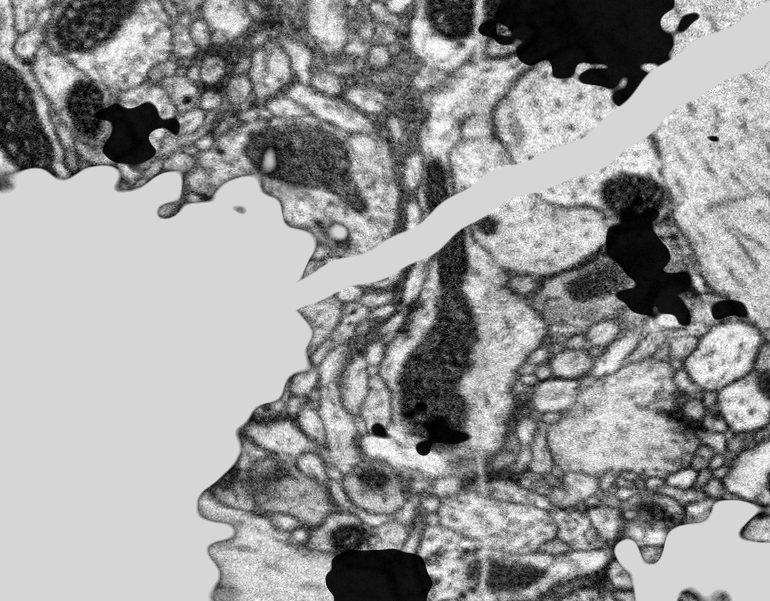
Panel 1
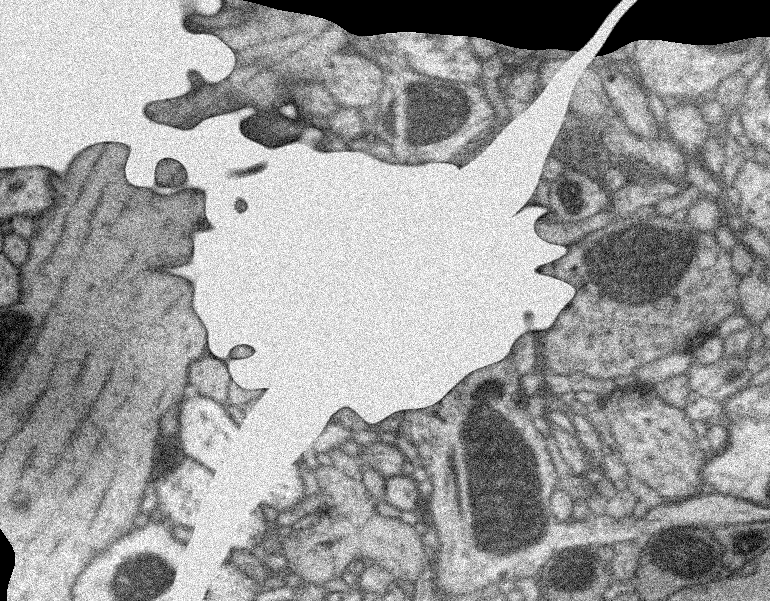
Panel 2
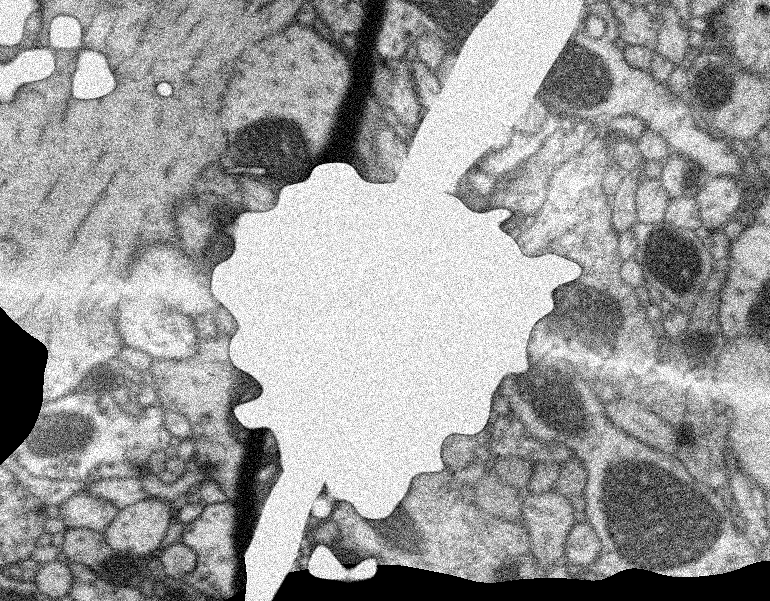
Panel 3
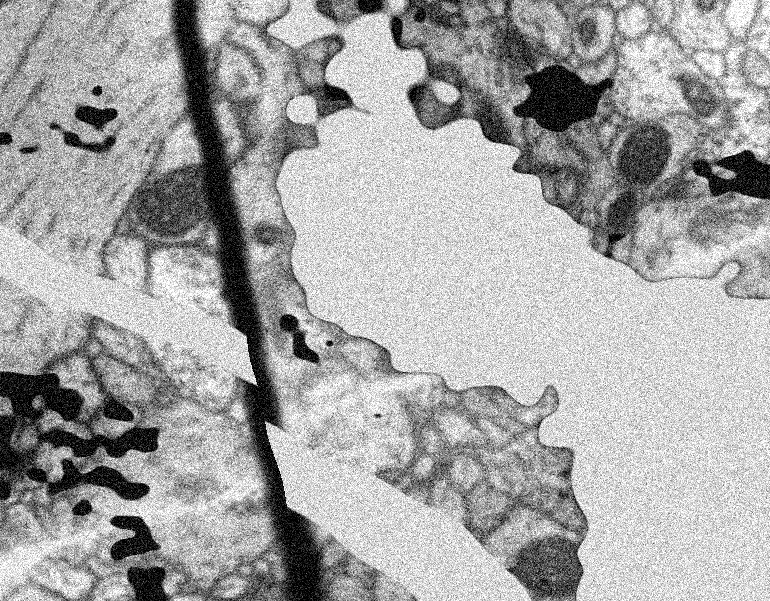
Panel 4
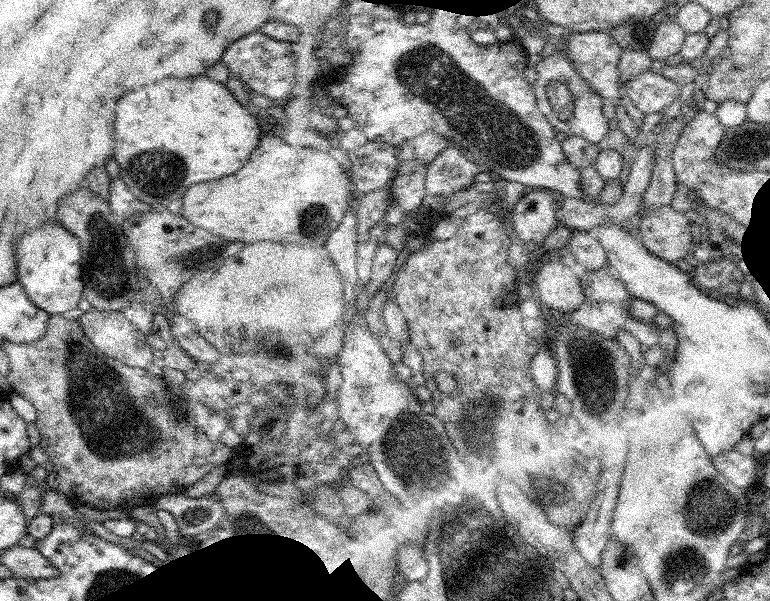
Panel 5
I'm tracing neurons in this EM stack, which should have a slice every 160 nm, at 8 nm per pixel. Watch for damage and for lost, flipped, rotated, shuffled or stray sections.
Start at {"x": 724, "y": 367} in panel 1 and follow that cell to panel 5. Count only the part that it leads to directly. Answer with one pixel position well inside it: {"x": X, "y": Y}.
{"x": 48, "y": 257}

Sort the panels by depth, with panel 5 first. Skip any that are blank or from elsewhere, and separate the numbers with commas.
5, 3, 4, 1, 2

